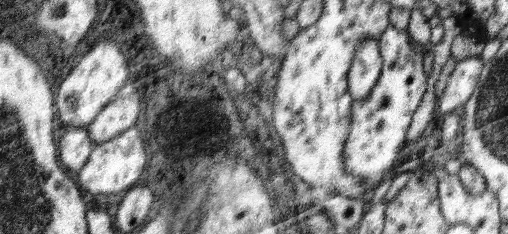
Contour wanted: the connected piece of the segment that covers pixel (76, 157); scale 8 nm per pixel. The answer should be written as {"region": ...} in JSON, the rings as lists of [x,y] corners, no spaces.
{"region":[[[68,125],[62,129],[62,134],[58,139],[61,141],[59,147],[63,166],[69,172],[77,175],[83,165],[87,164],[96,146],[91,141],[89,130],[86,127]]]}

